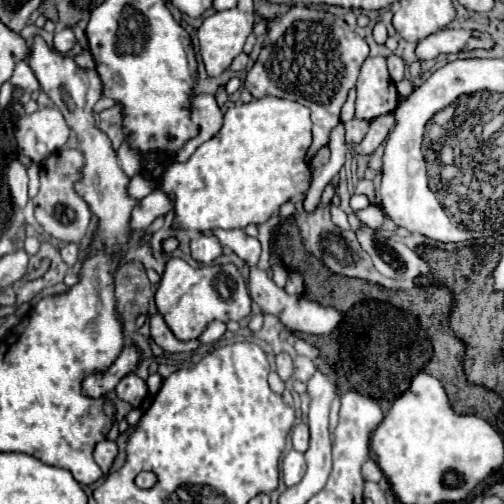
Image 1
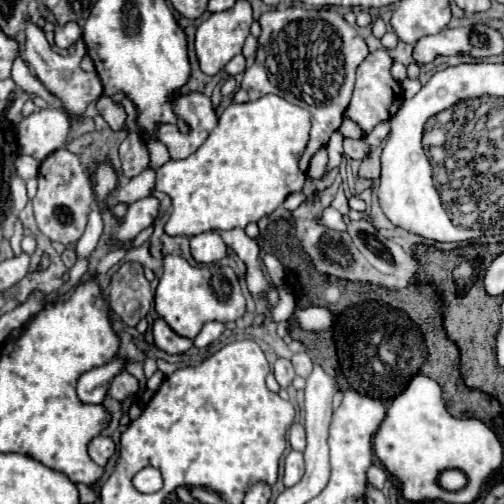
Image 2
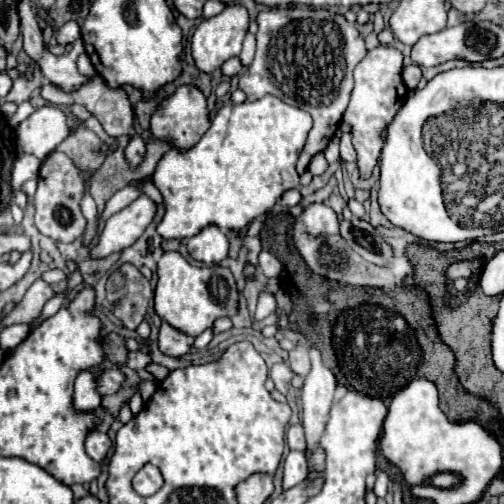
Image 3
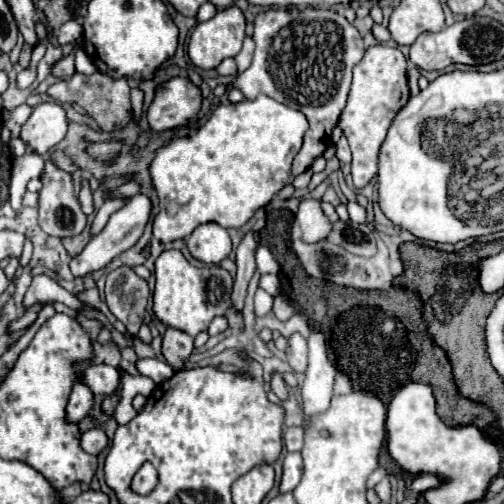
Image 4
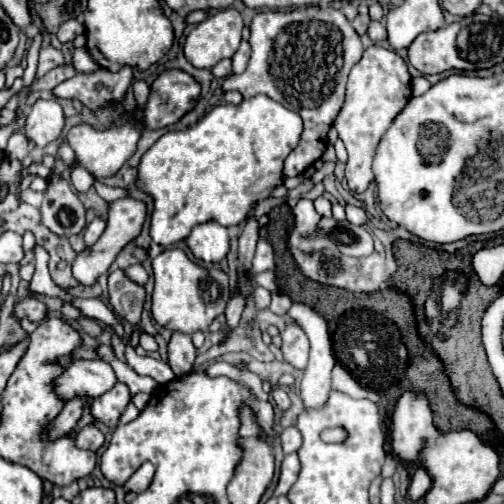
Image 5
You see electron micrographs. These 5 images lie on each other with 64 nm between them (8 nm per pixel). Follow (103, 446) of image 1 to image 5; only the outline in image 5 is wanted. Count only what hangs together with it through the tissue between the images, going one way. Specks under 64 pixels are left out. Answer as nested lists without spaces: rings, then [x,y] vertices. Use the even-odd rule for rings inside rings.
[[[94,424],[84,426],[84,428],[76,434],[74,440],[76,440],[76,446],[78,446],[78,448],[92,450],[92,452],[96,452],[96,450],[104,444],[104,436],[102,436],[102,432],[100,432]]]

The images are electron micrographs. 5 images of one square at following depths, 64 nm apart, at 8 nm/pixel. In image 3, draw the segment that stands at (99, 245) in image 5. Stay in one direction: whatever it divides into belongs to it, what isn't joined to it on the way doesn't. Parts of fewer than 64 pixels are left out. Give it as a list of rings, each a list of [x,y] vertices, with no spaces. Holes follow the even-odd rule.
[[[140,194],[130,206],[106,220],[106,226],[98,234],[96,244],[90,246],[88,256],[98,260],[132,246],[144,234],[144,228],[152,222],[154,214],[156,204],[148,196]]]

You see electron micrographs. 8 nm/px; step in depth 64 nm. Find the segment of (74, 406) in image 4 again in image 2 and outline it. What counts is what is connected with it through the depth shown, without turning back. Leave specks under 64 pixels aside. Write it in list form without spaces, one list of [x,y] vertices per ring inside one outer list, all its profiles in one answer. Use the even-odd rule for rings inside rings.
[[[114,358],[112,362],[100,366],[100,368],[92,368],[88,372],[84,372],[78,378],[78,384],[76,384],[76,394],[78,394],[80,402],[84,402],[84,404],[102,404],[110,380],[118,372],[122,372],[122,368],[124,368],[124,360]]]

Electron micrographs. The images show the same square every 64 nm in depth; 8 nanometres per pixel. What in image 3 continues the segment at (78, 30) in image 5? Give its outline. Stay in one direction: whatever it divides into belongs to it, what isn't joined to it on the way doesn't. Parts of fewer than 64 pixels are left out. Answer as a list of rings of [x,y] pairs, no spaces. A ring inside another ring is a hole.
[[[70,20],[68,24],[64,24],[64,26],[56,32],[56,40],[58,40],[58,44],[62,44],[62,46],[72,44],[72,42],[76,42],[78,38],[80,38],[80,26],[78,26],[74,20]]]

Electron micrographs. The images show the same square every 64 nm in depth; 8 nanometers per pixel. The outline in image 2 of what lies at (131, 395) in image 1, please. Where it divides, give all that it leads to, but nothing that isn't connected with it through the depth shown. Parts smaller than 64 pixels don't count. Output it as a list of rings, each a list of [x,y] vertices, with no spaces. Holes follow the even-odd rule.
[[[122,370],[120,374],[114,376],[114,380],[108,386],[108,396],[116,398],[116,400],[124,400],[126,396],[130,396],[132,392],[138,390],[138,380],[134,376],[130,376],[126,370]]]

